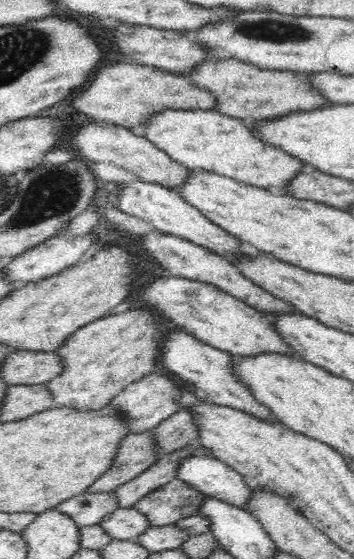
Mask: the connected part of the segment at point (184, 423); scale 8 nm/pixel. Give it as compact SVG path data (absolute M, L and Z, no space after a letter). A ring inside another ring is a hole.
M181 409L153 428L155 443L157 443L155 453L163 456L187 447L191 440L197 439L197 432L199 432L199 423L193 411Z

